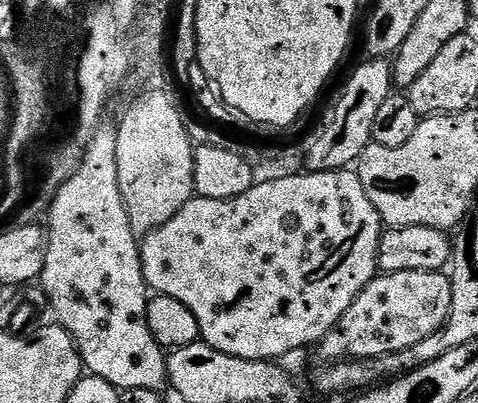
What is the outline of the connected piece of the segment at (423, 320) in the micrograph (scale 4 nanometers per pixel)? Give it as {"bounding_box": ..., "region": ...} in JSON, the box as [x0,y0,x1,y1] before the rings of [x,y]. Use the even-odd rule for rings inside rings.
{"bounding_box":[315,271,452,363],"region":[[[445,271],[381,273],[359,291],[355,303],[343,311],[343,319],[327,331],[315,352],[322,357],[322,362],[332,363],[362,361],[415,347],[415,343],[427,339],[427,335],[435,335],[445,325],[451,311],[452,286],[450,274]]]}

